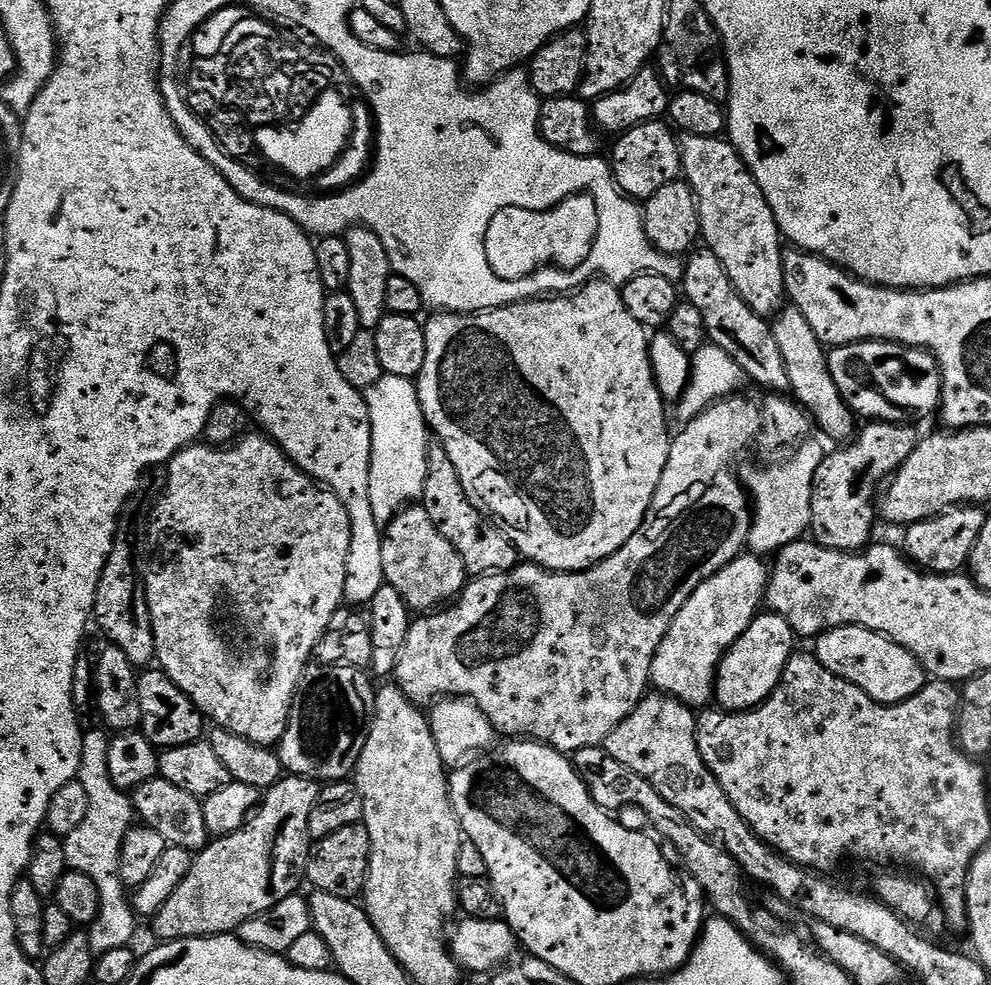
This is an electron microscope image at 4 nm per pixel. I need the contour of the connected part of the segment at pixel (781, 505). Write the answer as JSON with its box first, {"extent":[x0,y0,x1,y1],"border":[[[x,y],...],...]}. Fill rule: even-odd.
{"extent":[742,439,826,554],"border":[[[805,439],[795,449],[797,452],[793,454],[792,460],[778,465],[777,468],[752,468],[748,473],[743,473],[742,483],[754,505],[752,529],[747,542],[747,547],[753,553],[775,554],[787,544],[801,539],[811,529],[810,502],[814,474],[818,474],[818,466],[822,466],[826,455],[826,448],[812,439]]]}

